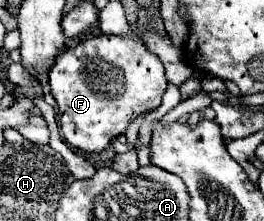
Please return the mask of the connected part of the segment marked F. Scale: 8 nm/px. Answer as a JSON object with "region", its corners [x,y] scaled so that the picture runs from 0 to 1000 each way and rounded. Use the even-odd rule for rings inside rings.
{"region":[[[352,158],[322,167],[322,186],[299,186],[299,204],[284,204],[277,222],[254,222],[216,249],[208,294],[186,321],[186,394],[193,430],[223,475],[216,548],[246,638],[307,683],[390,683],[420,647],[420,629],[473,602],[473,575],[504,529],[610,475],[610,430],[625,421],[633,357],[617,285],[557,231],[534,176]]]}

